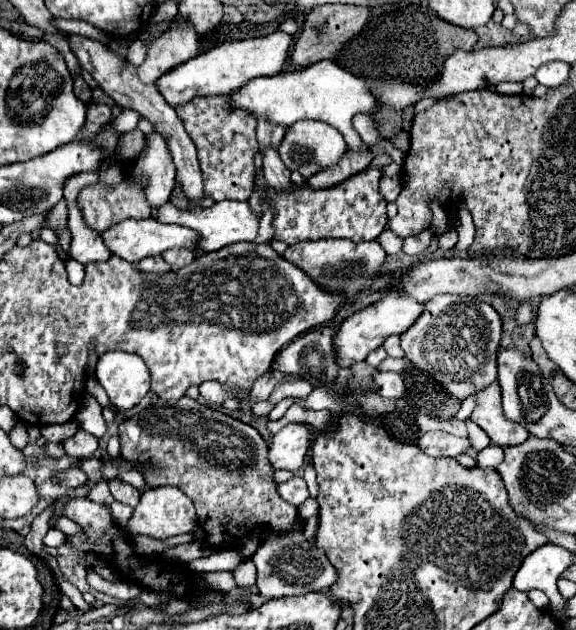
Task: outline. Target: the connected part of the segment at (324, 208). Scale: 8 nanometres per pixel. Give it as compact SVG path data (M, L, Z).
M367 168L349 182L329 190L311 190L309 186L295 186L291 194L275 194L269 190L269 200L275 212L275 240L297 244L303 240L347 238L353 242L375 240L387 224L387 202L379 194L381 168Z

